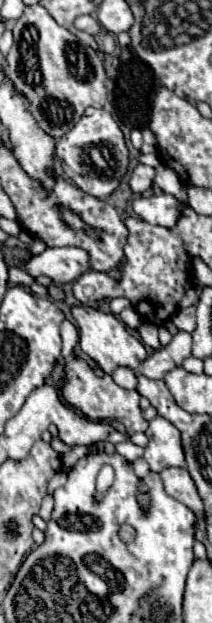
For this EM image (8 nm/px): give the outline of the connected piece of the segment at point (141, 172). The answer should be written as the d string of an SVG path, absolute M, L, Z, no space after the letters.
M139 164L133 172L131 172L131 178L129 178L129 188L133 194L141 194L145 192L151 184L153 184L153 168L151 166L143 166Z

